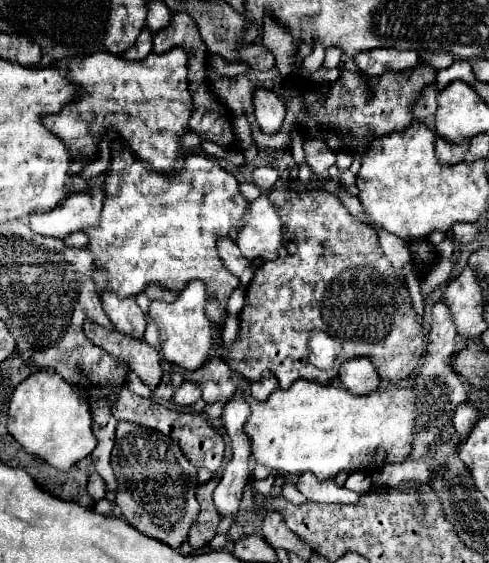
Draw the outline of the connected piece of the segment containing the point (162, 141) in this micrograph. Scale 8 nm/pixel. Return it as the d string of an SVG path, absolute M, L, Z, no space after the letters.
M173 47L165 53L149 53L147 59L143 61L127 61L117 55L109 55L107 51L99 51L93 55L87 55L83 59L77 59L71 63L69 71L69 81L77 85L77 99L69 101L59 113L55 115L45 115L43 123L45 129L49 129L55 137L59 137L73 159L79 159L77 151L77 141L83 137L101 137L105 131L117 131L123 141L133 139L133 151L147 163L155 167L155 171L165 171L169 173L169 167L177 165L177 147L179 147L179 137L189 131L187 123L191 117L191 95L187 89L185 75L187 73L187 53L181 47Z

